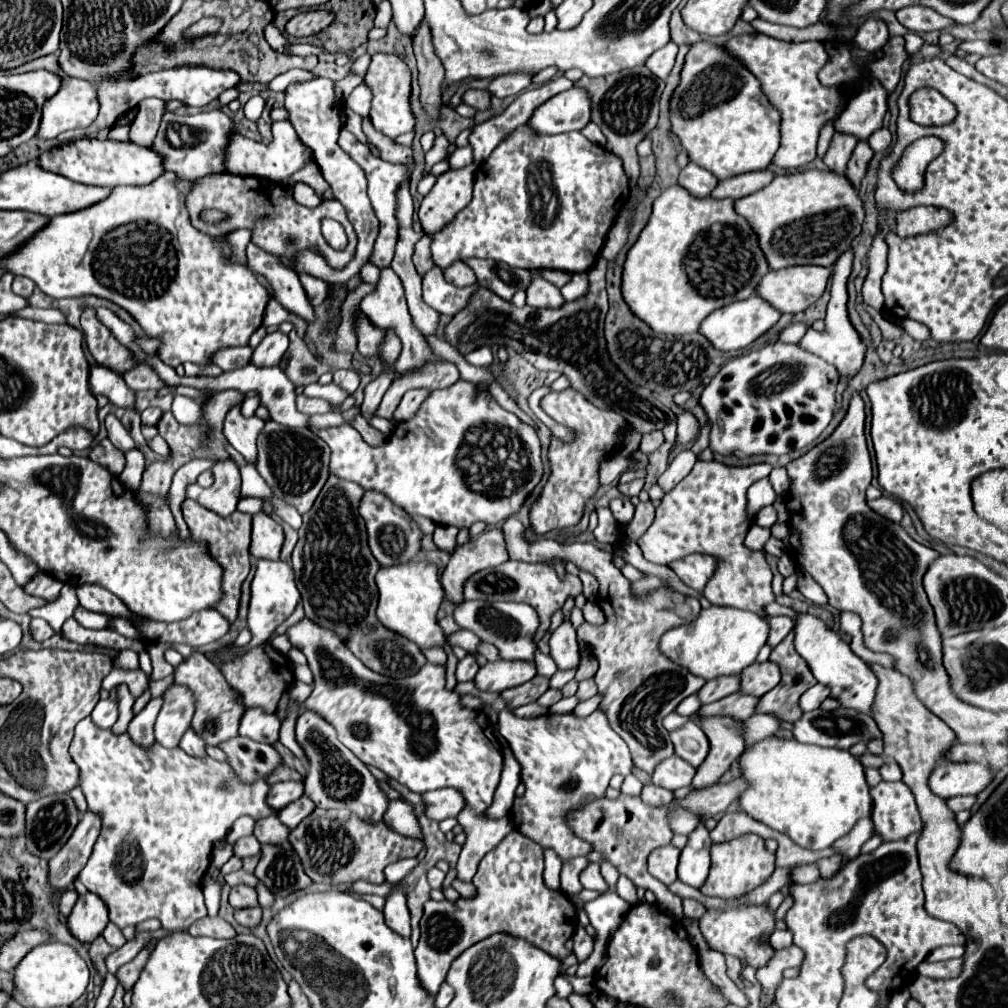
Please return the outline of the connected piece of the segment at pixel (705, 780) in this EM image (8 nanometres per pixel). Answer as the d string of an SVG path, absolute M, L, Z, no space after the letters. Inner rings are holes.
M707 718L701 720L699 726L707 734L711 750L705 764L697 768L693 788L707 788L717 784L723 772L727 772L729 766L743 754L743 738L739 724L731 718Z

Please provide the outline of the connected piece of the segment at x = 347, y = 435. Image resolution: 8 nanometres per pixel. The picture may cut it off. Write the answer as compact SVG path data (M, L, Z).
M457 380L451 388L433 390L417 414L399 422L379 448L365 444L361 434L347 424L325 428L317 434L331 448L331 474L357 482L365 490L379 490L405 512L425 516L443 526L471 528L475 522L499 524L519 510L543 474L541 444L535 430L521 422L513 412L503 410L489 392L477 396L477 386L467 380Z

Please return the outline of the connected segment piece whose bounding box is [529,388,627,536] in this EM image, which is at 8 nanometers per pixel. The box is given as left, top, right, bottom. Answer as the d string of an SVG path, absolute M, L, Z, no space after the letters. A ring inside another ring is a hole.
M567 388L563 392L551 392L543 396L541 408L561 426L569 428L575 438L571 442L563 442L557 436L551 436L549 446L549 464L551 474L547 484L543 486L539 498L533 502L529 510L531 530L539 536L551 530L567 530L581 522L585 514L587 500L597 492L599 484L599 462L613 456L619 450L619 436L627 422L621 414L611 410L599 410L591 402L587 402L579 392Z

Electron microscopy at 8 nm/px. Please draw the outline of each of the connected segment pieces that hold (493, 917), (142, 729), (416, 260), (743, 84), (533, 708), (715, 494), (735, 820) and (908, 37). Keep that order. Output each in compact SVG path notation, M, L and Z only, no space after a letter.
M513 830L493 852L487 852L477 866L473 878L477 886L477 898L457 900L457 902L433 902L425 904L425 914L421 918L421 938L415 948L417 976L427 992L437 994L441 982L447 976L451 960L465 952L475 942L495 934L505 932L543 948L551 956L565 958L569 950L565 942L575 932L575 906L565 892L553 892L543 884L543 848Z
M153 698L147 704L147 708L131 720L129 736L133 736L133 740L137 740L137 744L155 744L153 724L157 722L157 712L161 710L161 704L163 704L161 698Z
M425 234L417 244L415 244L415 252L413 252L413 264L417 268L419 274L429 272L429 268L433 268L433 258L429 256L429 234Z
M705 40L691 46L685 56L681 80L673 90L669 102L669 122L671 122L671 132L679 138L683 150L687 150L689 160L701 164L703 168L709 168L709 172L713 172L719 180L737 174L765 170L779 148L781 116L763 96L757 78L747 68L743 68L741 62L729 56L721 46Z
M533 702L533 704L525 704L525 706L513 710L513 714L519 716L519 718L537 718L537 716L541 716L541 714L545 714L545 712L547 712L547 708L539 706L537 702Z
M697 460L689 476L685 476L657 508L655 522L639 538L639 548L649 562L669 564L693 552L703 552L723 558L711 584L707 586L707 600L715 606L731 606L755 612L767 618L765 606L775 602L771 590L773 572L765 558L765 552L753 552L745 546L745 536L751 528L747 514L747 490L759 478L765 478L773 470L771 464L751 466L727 466L717 460Z
M729 812L719 820L717 828L711 830L711 840L715 844L723 844L723 842L739 838L747 832L755 832L755 834L765 836L765 830L767 830L765 824L753 820L751 816L745 816L745 812Z
M909 32L904 36L906 45L910 47L910 50L906 50L909 55L917 54L921 50L921 46L925 44L923 38L915 32Z

